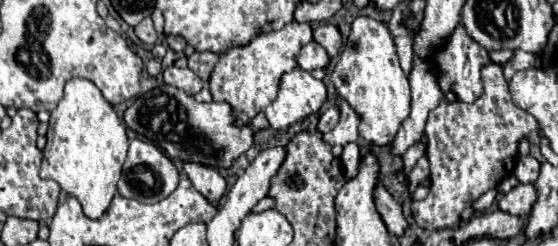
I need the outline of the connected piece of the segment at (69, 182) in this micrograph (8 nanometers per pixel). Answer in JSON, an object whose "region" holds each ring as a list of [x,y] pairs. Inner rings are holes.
{"region":[[[73,78],[65,84],[65,94],[51,112],[47,146],[43,152],[45,161],[41,177],[55,180],[61,190],[75,196],[87,218],[101,218],[117,194],[117,180],[121,178],[127,156],[127,132],[123,120],[91,80]]]}

